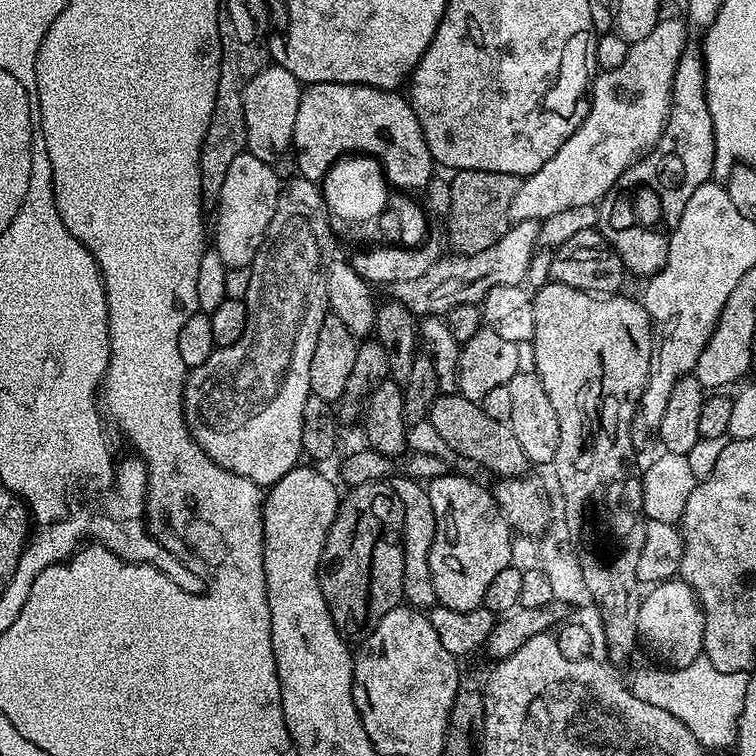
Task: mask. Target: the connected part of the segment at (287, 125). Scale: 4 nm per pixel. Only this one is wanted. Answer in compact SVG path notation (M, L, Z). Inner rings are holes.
M277 64L265 65L248 80L243 91L244 140L248 152L272 164L289 149L301 91L302 85L294 74Z

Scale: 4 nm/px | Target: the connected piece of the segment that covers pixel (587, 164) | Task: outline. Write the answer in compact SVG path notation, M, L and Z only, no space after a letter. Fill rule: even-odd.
M661 19L649 36L629 47L626 62L622 62L618 70L600 72L593 79L590 85L588 113L582 126L578 126L576 133L558 150L558 154L554 154L554 158L550 158L550 162L542 166L542 170L521 179L520 188L514 194L508 211L513 221L539 222L550 218L550 214L558 214L558 210L566 210L570 206L596 204L604 199L609 190L616 187L616 179L625 172L629 164L633 164L659 140L664 123L668 121L668 108L672 105L674 70L678 66L678 58L685 44L690 40L685 21L680 20Z

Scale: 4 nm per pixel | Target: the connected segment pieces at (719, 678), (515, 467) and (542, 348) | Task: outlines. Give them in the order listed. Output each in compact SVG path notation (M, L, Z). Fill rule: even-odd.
M703 658L690 662L685 668L660 668L648 668L638 673L630 683L632 693L642 698L642 702L650 702L650 706L658 706L666 710L666 714L678 718L678 722L685 724L705 749L731 749L740 725L748 676L743 672L714 670L711 662Z
M441 394L431 404L428 411L427 423L432 423L436 436L448 448L453 448L460 456L481 464L493 472L493 477L523 476L529 471L530 462L514 438L512 425L490 418L475 400L468 400L459 394Z
M547 283L535 289L532 297L536 333L530 349L536 363L534 371L546 386L546 394L550 394L561 433L570 433L570 440L584 438L582 426L590 420L592 400L618 402L624 418L634 418L654 351L652 319L643 303L625 294L593 294L565 284Z

